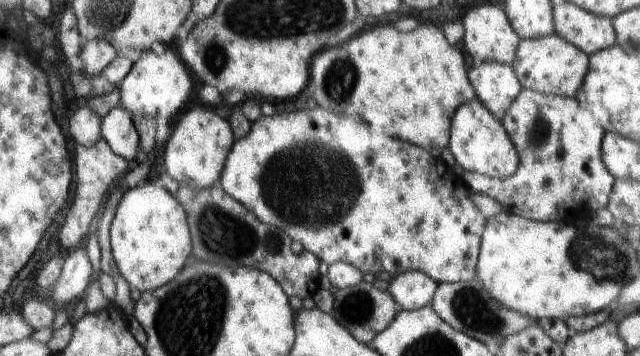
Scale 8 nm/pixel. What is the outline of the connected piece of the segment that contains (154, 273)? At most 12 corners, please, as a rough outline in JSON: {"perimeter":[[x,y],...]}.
{"perimeter":[[147,180],[110,225],[130,289],[150,292],[192,250],[183,206]]}

